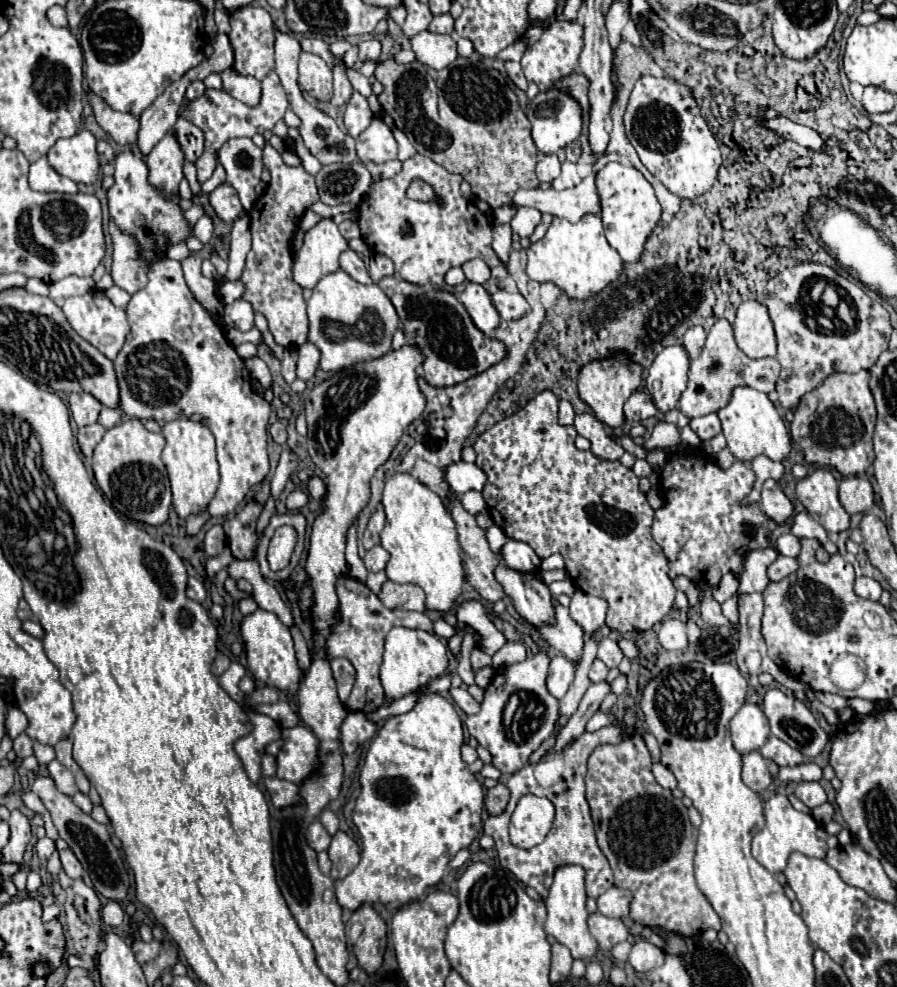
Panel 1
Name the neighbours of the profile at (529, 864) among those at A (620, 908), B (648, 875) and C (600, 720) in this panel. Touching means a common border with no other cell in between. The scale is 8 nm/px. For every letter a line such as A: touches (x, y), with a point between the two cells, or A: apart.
A: touches (606, 891)
B: touches (590, 809)
C: touches (599, 729)

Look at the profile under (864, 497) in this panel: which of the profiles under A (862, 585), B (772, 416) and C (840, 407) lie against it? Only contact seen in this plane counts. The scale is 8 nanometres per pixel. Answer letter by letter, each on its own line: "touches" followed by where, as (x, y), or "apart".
A: apart
B: apart
C: touches (853, 475)

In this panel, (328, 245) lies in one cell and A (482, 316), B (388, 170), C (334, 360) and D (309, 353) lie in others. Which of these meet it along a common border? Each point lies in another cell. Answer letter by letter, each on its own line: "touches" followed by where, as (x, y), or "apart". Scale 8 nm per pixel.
A: apart
B: apart
C: touches (325, 275)
D: apart

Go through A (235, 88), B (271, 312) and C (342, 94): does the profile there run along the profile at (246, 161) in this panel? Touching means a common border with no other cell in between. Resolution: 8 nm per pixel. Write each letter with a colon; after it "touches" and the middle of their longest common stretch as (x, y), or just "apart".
A: apart
B: touches (262, 158)
C: apart

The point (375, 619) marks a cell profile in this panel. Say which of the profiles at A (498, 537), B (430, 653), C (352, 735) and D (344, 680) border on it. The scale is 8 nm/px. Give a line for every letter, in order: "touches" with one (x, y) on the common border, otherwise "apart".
A: apart
B: touches (384, 649)
C: touches (358, 711)
D: touches (354, 673)

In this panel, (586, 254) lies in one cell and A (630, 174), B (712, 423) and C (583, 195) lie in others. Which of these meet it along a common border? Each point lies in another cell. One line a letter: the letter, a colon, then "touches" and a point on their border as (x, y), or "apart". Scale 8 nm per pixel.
A: touches (607, 240)
B: apart
C: touches (576, 221)

